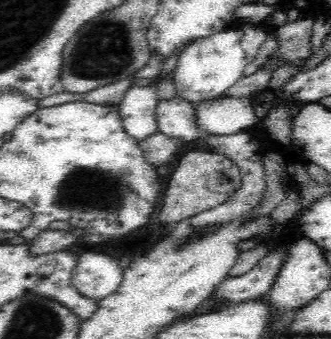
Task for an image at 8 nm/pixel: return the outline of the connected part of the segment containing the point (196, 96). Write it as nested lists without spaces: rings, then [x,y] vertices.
[[[244,24],[190,42],[178,55],[178,63],[171,73],[176,97],[193,104],[220,97],[243,76],[243,69],[253,61],[269,34],[255,25]]]

